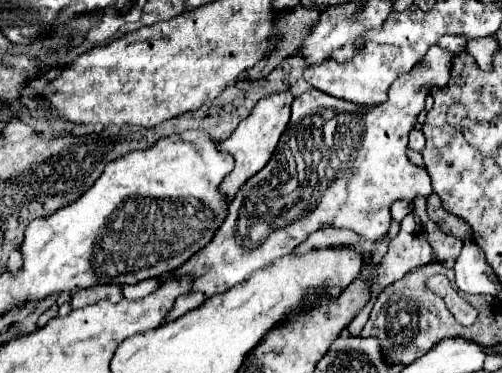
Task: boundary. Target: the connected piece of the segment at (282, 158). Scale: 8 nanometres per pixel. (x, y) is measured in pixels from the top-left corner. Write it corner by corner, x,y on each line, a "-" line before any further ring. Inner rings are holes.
432,46
432,50
428,50
420,66
414,66
408,74
402,74
400,78
396,78
396,82
388,90
388,102
376,104
370,108
364,108
360,104
354,104
342,98
332,98
316,88
294,98
292,118
270,162
238,190
236,198
230,202
228,216
222,222
220,230
216,230
212,242
204,246
200,254
194,254
188,262
184,262
180,270
176,270
176,276
188,274
190,270
202,270
202,272
194,274
192,290
174,302
174,308
164,318
164,324
202,306
208,298
228,292
232,286
238,286
256,270
270,266
280,256
292,254
292,250
298,244
302,244
312,232
320,228
328,228
328,226
348,228
358,232
362,238
370,242
384,238
390,227
390,208
396,200
416,198
420,196
420,192
422,196
428,196
432,192
428,172
420,166
414,166
406,156
408,132
414,128
416,116
424,110
424,98
428,94
428,88
446,86
450,78
448,70
450,70
452,56
454,54
438,46
-
262,224
272,226
272,232
264,238
264,242
262,242

